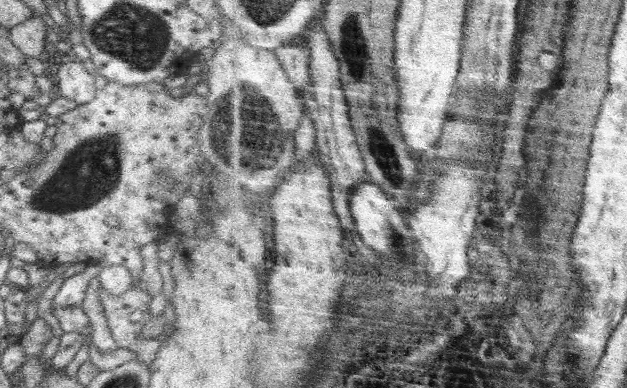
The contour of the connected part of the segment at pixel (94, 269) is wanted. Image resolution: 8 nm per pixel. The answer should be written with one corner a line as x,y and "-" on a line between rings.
86,264
83,272
66,278
59,288
59,292
53,298
51,311
67,308
67,306
80,306
94,276
98,276
104,264

